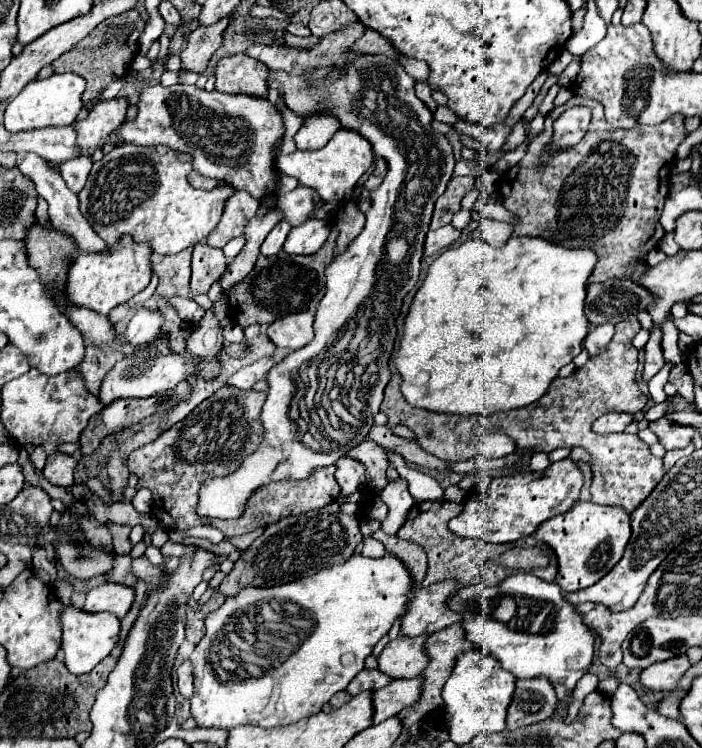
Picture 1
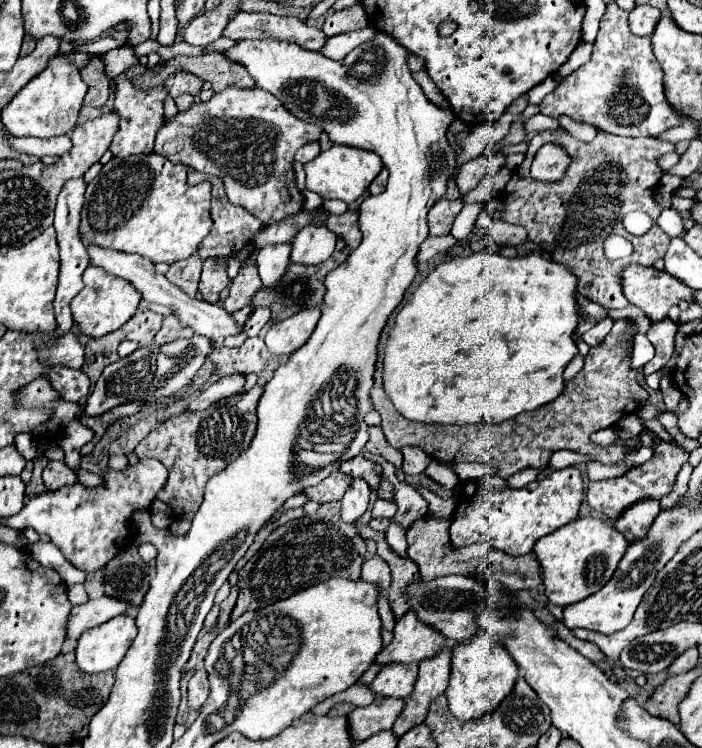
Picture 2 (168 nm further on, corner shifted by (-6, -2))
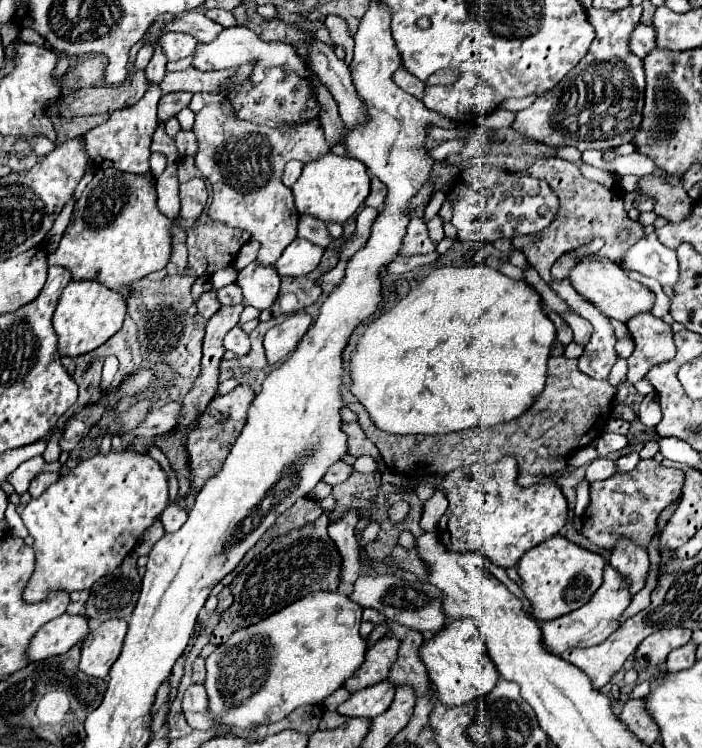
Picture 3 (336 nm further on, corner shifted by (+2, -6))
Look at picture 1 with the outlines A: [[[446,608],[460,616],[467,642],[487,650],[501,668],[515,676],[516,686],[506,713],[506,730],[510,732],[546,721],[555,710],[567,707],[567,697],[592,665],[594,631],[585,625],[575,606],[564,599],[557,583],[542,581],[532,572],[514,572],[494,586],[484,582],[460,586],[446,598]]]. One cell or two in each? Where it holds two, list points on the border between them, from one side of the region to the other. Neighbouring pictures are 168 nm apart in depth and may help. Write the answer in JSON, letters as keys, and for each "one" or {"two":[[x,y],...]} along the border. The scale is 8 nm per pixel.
{"A":{"two":[[516,679],[537,675],[544,676],[555,691],[555,706],[557,708]]}}

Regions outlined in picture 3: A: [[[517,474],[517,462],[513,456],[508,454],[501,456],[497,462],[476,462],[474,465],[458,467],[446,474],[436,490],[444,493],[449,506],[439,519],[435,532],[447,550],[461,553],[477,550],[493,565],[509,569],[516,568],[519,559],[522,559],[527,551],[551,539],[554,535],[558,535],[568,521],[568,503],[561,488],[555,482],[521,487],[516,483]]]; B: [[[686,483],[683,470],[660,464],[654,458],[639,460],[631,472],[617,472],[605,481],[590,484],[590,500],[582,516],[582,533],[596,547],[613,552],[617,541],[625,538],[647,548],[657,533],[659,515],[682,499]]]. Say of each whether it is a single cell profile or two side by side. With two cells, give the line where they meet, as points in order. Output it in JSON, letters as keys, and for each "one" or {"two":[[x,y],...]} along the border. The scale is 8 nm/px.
{"A":"one","B":"one"}

